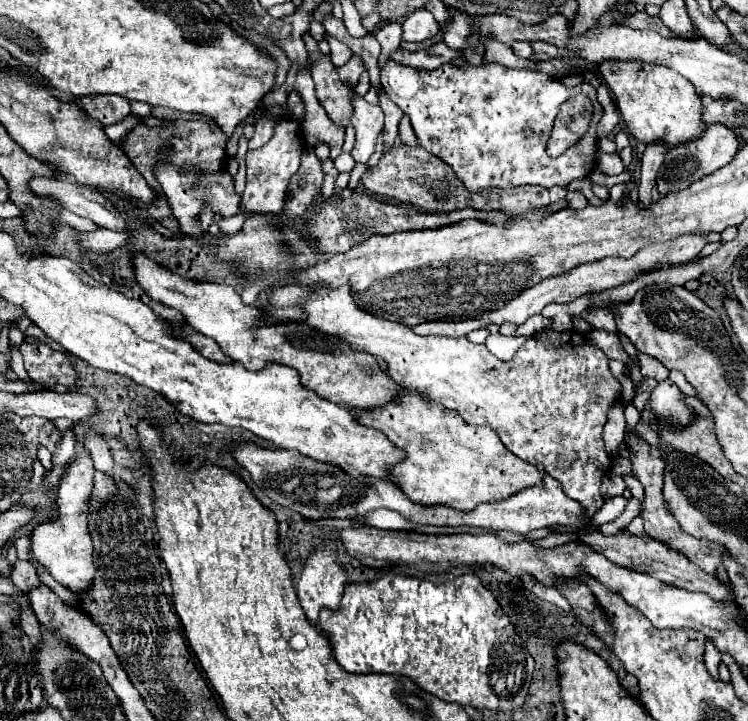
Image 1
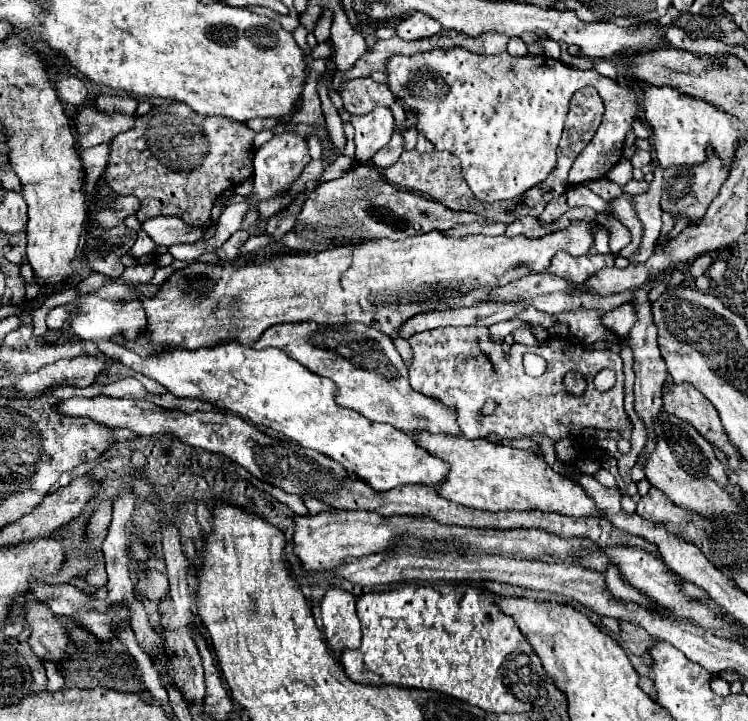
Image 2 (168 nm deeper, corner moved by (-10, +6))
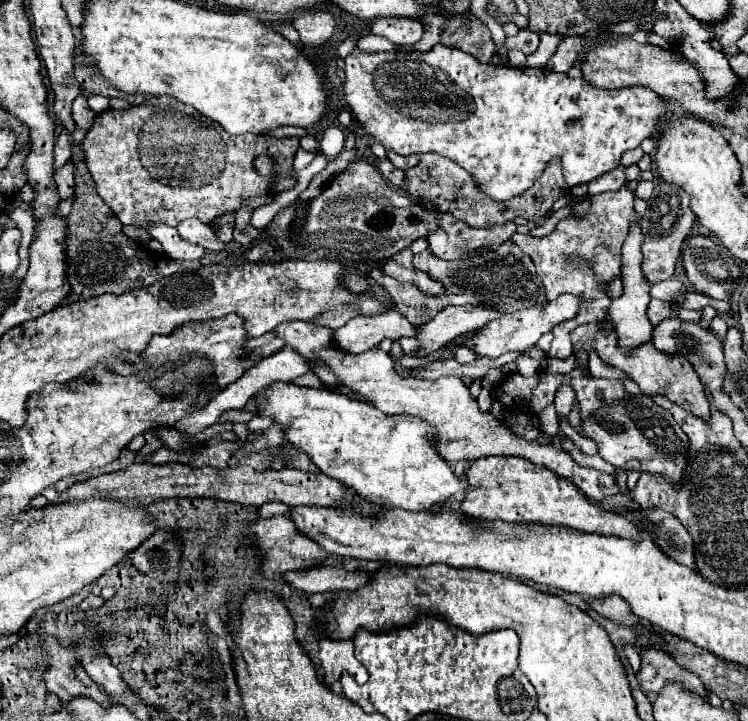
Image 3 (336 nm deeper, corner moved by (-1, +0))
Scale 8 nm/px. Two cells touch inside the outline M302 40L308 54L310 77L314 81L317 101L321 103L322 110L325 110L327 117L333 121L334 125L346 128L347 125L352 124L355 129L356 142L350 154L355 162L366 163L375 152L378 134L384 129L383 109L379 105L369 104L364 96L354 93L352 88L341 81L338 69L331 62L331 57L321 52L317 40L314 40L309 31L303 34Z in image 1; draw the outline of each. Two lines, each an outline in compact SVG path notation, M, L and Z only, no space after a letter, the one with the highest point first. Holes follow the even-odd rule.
M309 31L303 34L302 40L308 54L310 77L314 81L317 101L334 125L346 128L353 114L350 95L353 95L354 90L341 81L331 57L321 52L317 40L314 40Z
M353 93L350 95L350 106L353 114L350 124L355 129L356 142L350 152L354 161L366 163L375 152L378 134L384 129L384 113L379 105L369 104L364 96Z

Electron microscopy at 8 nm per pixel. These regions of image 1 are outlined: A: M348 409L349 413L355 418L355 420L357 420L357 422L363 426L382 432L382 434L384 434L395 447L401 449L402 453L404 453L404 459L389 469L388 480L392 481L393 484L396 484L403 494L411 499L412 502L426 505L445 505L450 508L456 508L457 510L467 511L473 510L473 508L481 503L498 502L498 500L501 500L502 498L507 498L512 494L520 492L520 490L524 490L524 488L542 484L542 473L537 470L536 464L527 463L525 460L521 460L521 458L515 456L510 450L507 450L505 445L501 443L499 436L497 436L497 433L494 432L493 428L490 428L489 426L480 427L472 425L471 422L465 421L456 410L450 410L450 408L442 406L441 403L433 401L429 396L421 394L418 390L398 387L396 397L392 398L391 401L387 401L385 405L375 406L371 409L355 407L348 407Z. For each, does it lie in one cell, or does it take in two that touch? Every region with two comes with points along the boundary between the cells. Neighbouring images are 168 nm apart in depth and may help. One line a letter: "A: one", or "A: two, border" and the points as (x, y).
A: one

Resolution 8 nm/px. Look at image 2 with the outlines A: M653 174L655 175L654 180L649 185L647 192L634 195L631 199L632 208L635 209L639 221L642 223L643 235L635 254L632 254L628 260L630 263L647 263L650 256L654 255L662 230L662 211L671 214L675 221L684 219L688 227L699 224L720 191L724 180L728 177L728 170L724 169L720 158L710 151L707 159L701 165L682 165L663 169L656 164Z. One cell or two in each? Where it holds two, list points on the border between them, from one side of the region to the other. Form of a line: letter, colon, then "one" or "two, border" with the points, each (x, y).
A: two, border (664, 169), (661, 176), (663, 180), (661, 182), (659, 199), (662, 210)

